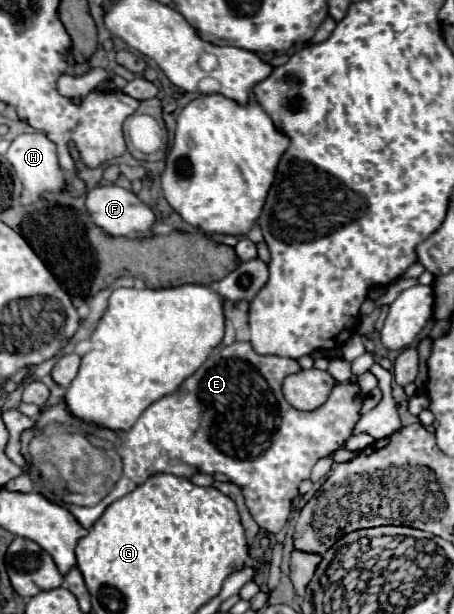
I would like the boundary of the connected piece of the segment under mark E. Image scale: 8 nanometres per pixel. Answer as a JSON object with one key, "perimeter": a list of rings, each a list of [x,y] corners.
{"perimeter":[[[235,341],[229,347],[215,349],[207,357],[207,361],[189,379],[181,383],[175,393],[165,395],[153,405],[149,405],[129,431],[113,433],[113,439],[119,447],[117,451],[123,457],[125,479],[119,479],[115,489],[95,507],[67,505],[67,509],[77,517],[77,521],[85,529],[91,529],[107,505],[131,493],[153,473],[171,473],[175,477],[185,479],[193,477],[195,473],[223,473],[241,487],[247,507],[249,511],[253,511],[253,517],[257,519],[261,529],[265,529],[267,533],[279,533],[289,519],[291,499],[299,495],[299,483],[311,475],[311,467],[317,463],[317,459],[325,455],[337,455],[337,463],[345,463],[355,457],[355,453],[343,449],[343,441],[351,435],[353,425],[359,421],[359,386],[355,383],[337,383],[323,407],[319,407],[317,411],[297,411],[285,401],[281,385],[287,375],[299,371],[301,365],[295,359],[277,355],[257,355],[251,343]]]}

